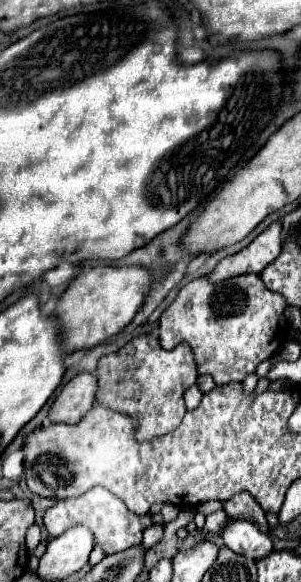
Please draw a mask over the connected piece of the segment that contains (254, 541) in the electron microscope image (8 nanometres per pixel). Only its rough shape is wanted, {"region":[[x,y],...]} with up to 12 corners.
{"region":[[231,521],[223,545],[249,559],[273,551],[251,521]]}

